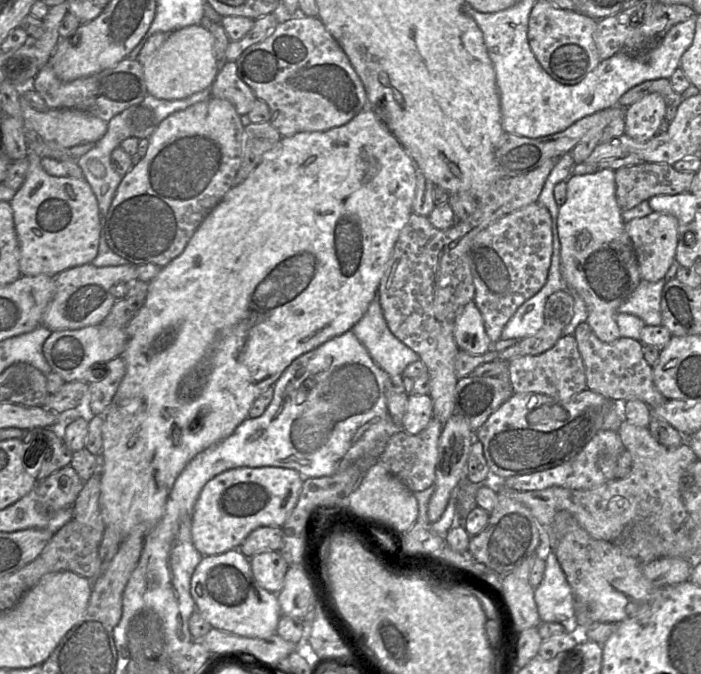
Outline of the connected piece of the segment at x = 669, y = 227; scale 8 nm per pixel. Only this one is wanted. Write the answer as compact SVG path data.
M656 212L642 218L633 219L625 224L626 232L635 249L642 280L657 282L665 277L669 267L675 261L678 227L678 220L673 215Z

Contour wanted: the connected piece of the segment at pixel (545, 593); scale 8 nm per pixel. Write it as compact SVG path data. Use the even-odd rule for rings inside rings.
M555 550L546 558L544 576L535 588L534 599L541 622L557 622L564 626L565 633L579 634L575 597Z

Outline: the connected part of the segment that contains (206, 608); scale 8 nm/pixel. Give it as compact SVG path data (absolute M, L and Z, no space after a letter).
M239 549L203 556L192 574L190 591L196 610L212 628L243 637L266 638L276 634L281 617L277 594L258 584L250 560Z

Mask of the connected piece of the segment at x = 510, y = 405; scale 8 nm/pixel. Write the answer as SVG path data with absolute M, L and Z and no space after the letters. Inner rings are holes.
M590 389L583 390L567 401L557 400L539 393L514 393L489 416L487 421L476 432L476 439L483 445L484 456L490 469L491 476L493 477L494 484L500 484L502 480L511 476L546 470L561 465L575 457L602 429L604 416L610 401L613 400L609 400ZM543 405L561 406L567 412L566 418L563 420L550 420L546 423L531 423L528 420L530 412Z

